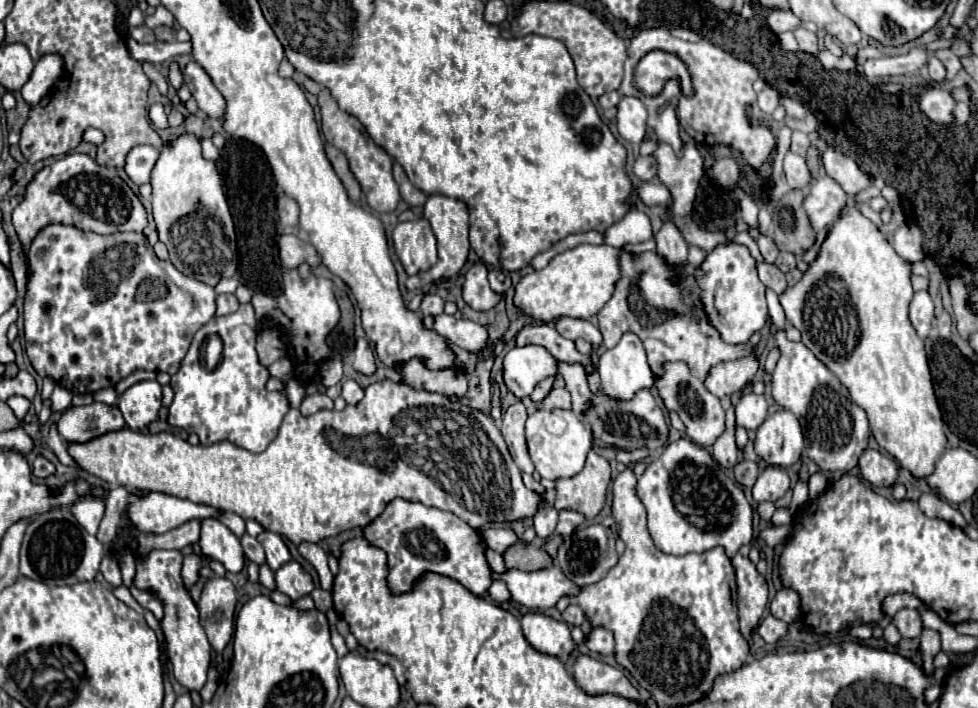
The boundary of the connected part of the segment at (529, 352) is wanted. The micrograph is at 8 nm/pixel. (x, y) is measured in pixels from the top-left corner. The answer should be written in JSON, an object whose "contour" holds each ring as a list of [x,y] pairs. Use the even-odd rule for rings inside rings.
{"contour":[[[522,346],[512,348],[504,356],[504,384],[516,398],[526,398],[532,394],[534,386],[546,376],[556,374],[556,358],[542,346]]]}

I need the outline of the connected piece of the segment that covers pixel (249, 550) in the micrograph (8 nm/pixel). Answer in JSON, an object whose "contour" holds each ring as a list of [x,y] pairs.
{"contour":[[[242,534],[240,544],[242,544],[242,550],[244,550],[248,560],[252,560],[256,564],[264,562],[264,552],[262,552],[262,546],[260,546],[260,542],[256,538],[252,538],[250,534]]]}

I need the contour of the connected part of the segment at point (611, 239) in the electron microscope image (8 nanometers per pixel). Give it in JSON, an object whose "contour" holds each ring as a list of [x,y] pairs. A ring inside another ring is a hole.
{"contour":[[[632,210],[628,212],[620,222],[612,224],[604,232],[604,242],[616,248],[622,248],[628,242],[646,242],[652,238],[650,220],[644,212]]]}

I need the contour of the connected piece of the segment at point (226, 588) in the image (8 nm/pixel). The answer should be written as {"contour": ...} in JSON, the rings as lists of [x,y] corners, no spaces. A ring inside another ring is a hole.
{"contour":[[[216,576],[206,582],[198,600],[198,610],[200,624],[216,652],[222,652],[232,638],[236,602],[236,588],[228,578]]]}

